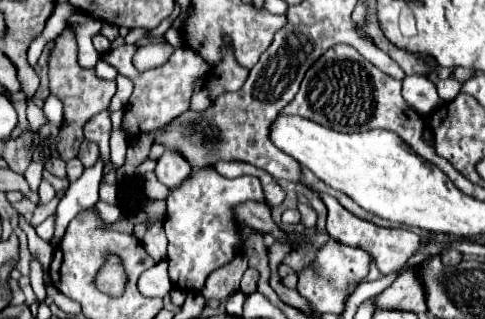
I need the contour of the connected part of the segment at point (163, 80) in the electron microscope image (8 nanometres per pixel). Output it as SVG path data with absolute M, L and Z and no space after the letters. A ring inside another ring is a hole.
M121 45L121 47L111 49L111 51L101 55L101 59L105 63L109 63L111 67L115 67L119 75L125 75L133 81L133 93L129 97L127 109L123 113L123 123L121 123L129 141L133 141L141 133L147 133L147 131L153 131L153 129L159 129L159 127L167 125L169 121L179 117L179 113L187 111L195 81L211 69L201 57L195 57L195 53L191 53L190 49L183 46L176 48L175 53L171 55L171 59L163 67L139 73L131 63L135 51L137 51L135 45Z

